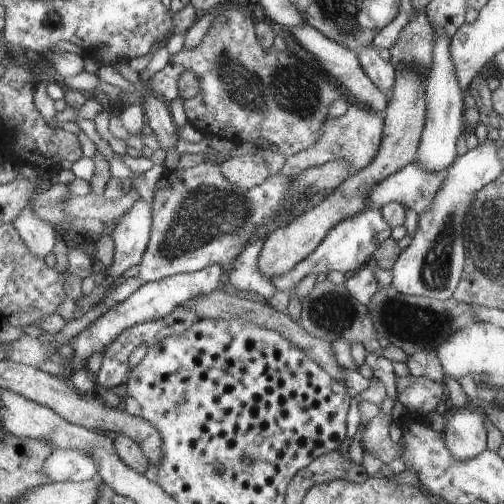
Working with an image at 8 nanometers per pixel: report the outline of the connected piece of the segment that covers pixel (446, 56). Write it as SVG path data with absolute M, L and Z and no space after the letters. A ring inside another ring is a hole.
M443 30L434 32L435 38L435 64L429 70L429 78L427 78L427 102L428 113L425 130L422 136L421 144L418 148L416 163L431 170L431 172L441 172L445 168L452 166L453 162L458 158L457 142L461 138L461 134L465 132L465 122L463 122L463 114L465 114L465 93L466 90L461 88L459 84L459 76L455 70L455 62L453 62L453 52L451 52L452 36L447 36Z

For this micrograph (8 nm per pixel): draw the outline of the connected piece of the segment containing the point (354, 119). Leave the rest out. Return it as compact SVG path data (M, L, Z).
M352 100L349 110L345 114L330 115L327 118L319 144L286 158L286 162L280 170L281 174L291 176L291 178L299 177L302 172L311 167L323 166L323 164L329 164L335 160L345 160L355 172L359 172L369 166L378 155L379 149L382 147L384 126L385 119L382 113Z

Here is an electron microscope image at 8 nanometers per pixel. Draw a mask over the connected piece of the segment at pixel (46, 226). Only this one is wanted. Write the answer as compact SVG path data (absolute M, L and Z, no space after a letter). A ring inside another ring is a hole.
M28 206L23 209L14 223L27 248L30 248L35 256L45 258L55 248L59 234L55 232L55 225L37 218L35 212L29 210Z

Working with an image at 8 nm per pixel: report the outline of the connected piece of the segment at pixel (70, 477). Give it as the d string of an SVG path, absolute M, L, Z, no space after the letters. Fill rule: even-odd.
M57 449L47 460L45 472L54 483L80 483L95 477L99 465L83 450Z

